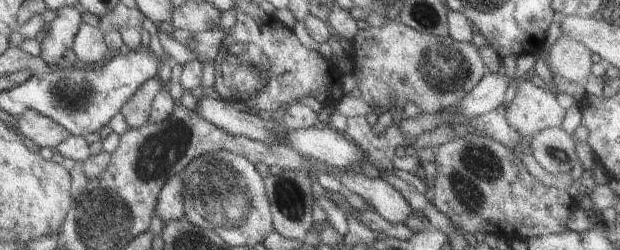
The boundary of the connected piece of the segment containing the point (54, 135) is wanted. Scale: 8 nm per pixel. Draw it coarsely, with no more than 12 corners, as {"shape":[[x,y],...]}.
{"shape":[[26,110],[16,129],[44,147],[57,148],[73,133],[54,118]]}

